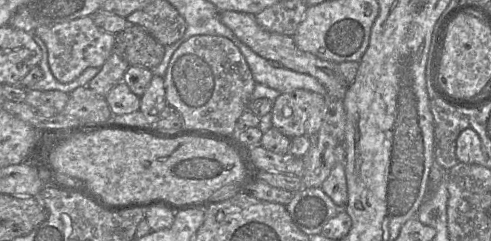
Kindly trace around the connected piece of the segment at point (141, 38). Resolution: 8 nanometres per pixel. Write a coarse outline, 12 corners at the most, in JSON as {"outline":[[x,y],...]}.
{"outline":[[144,27],[115,34],[114,52],[130,66],[152,70],[165,46]]}

